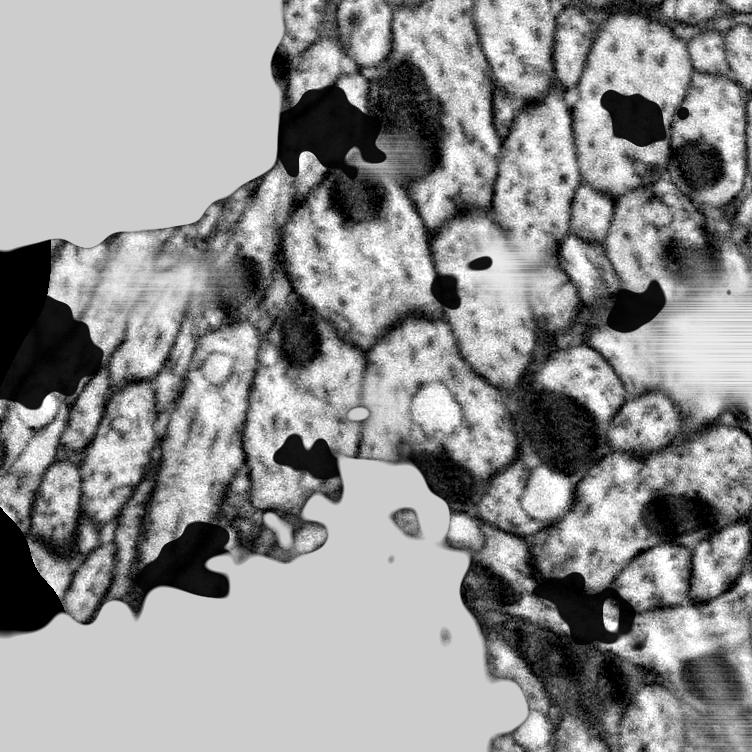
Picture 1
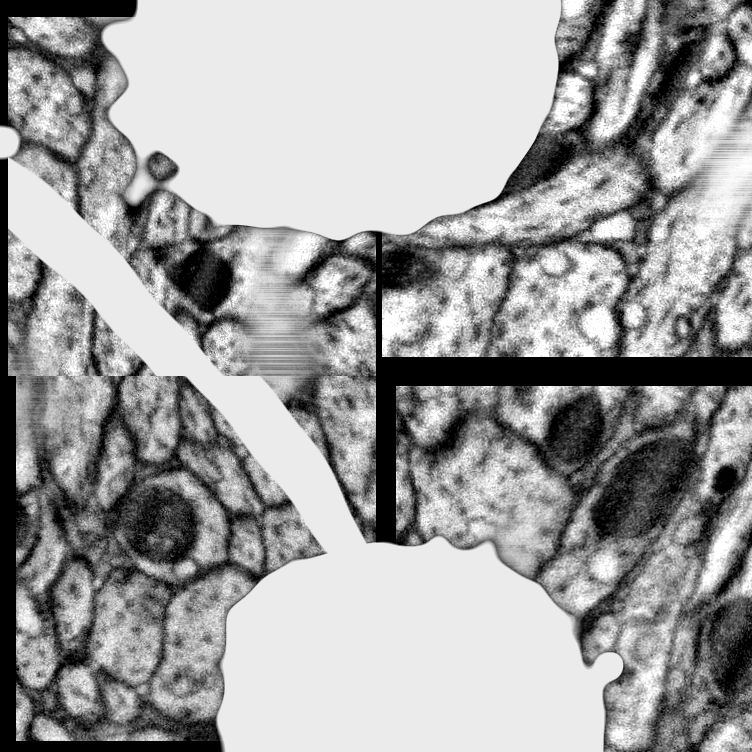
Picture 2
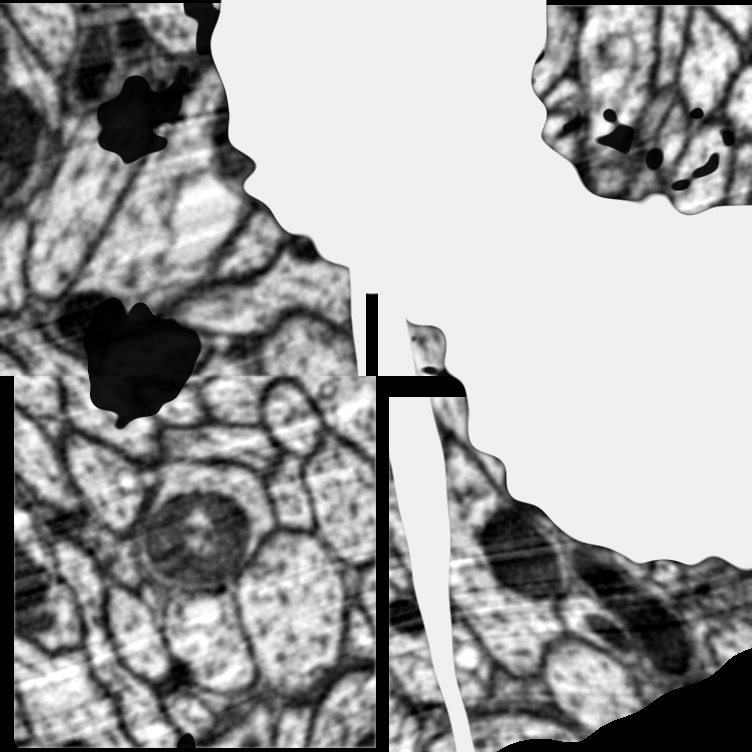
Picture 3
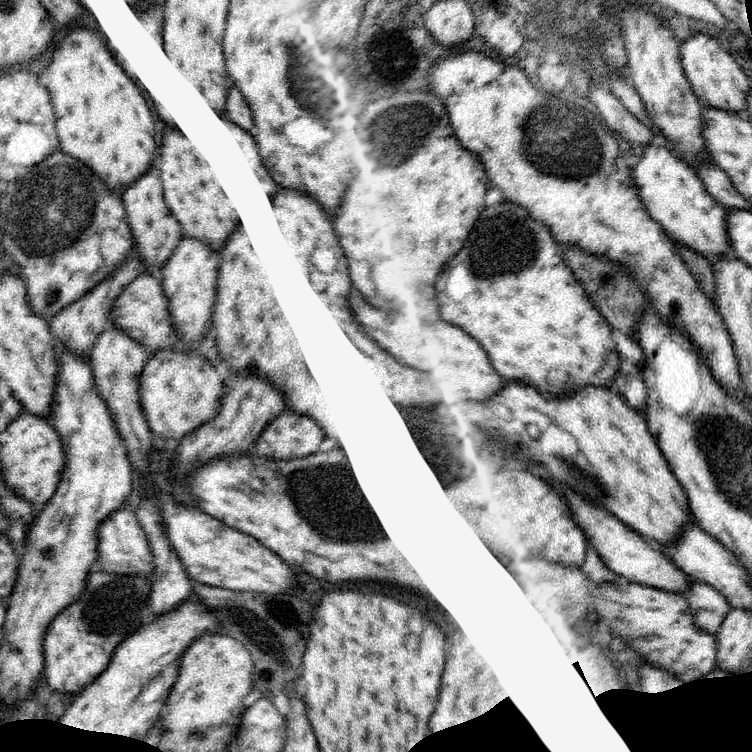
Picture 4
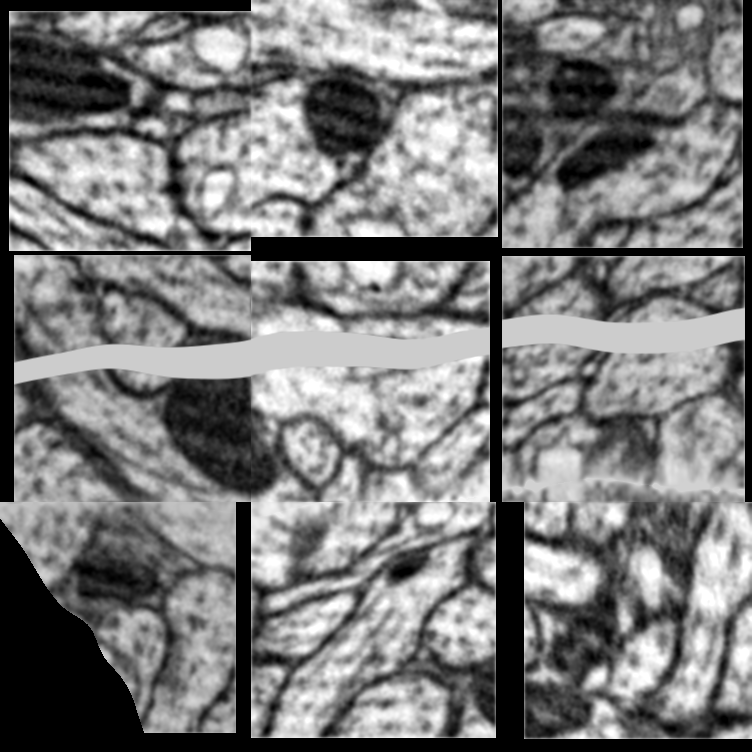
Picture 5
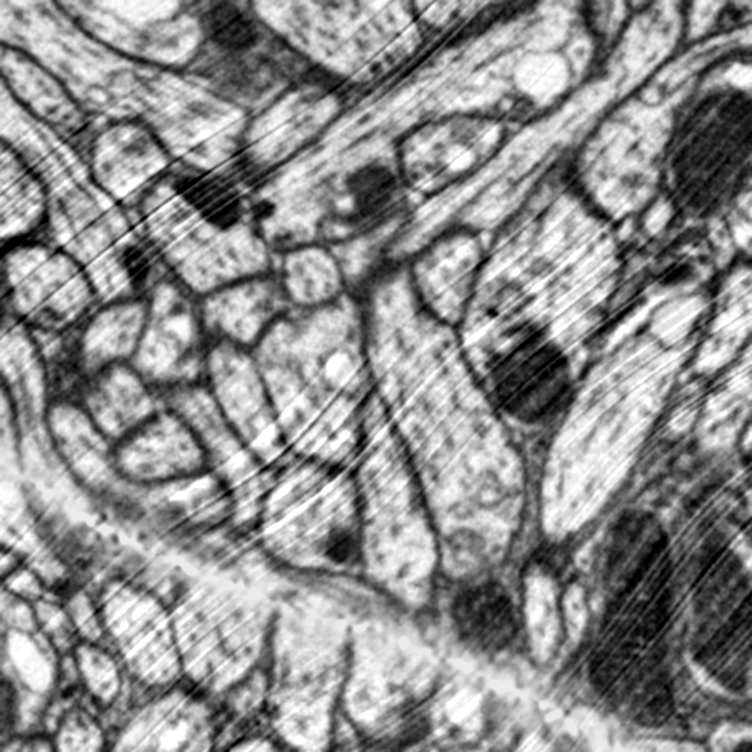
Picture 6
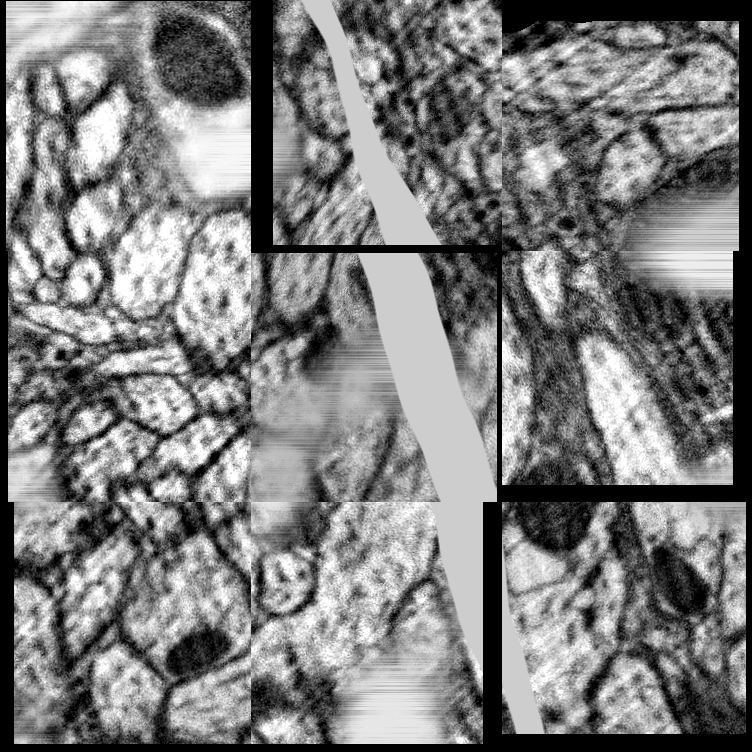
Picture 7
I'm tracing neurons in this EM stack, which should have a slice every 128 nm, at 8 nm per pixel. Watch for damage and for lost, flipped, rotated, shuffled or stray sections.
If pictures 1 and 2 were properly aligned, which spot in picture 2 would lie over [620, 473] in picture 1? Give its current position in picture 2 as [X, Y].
[233, 324]

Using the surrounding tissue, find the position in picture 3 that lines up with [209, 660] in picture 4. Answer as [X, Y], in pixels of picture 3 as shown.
[42, 19]

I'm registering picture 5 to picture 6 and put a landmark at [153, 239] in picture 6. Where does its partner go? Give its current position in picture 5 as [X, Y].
[365, 577]

